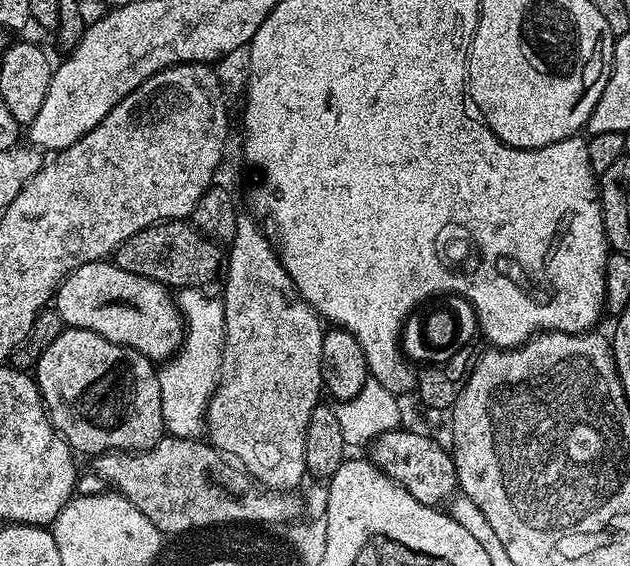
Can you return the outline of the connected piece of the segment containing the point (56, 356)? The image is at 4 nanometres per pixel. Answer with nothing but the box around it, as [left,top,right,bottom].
[35,327,167,453]

